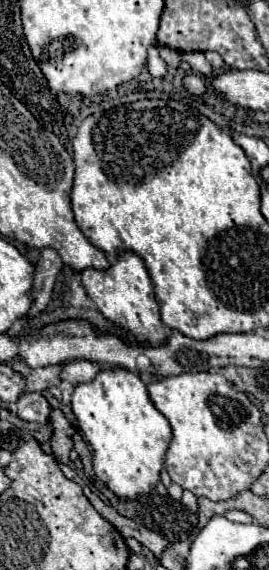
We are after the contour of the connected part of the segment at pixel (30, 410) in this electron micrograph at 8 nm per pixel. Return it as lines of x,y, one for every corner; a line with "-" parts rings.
37,392
23,394
17,400
17,416
27,420
27,422
45,424
49,420
49,412
51,412
49,402
41,394
37,394

